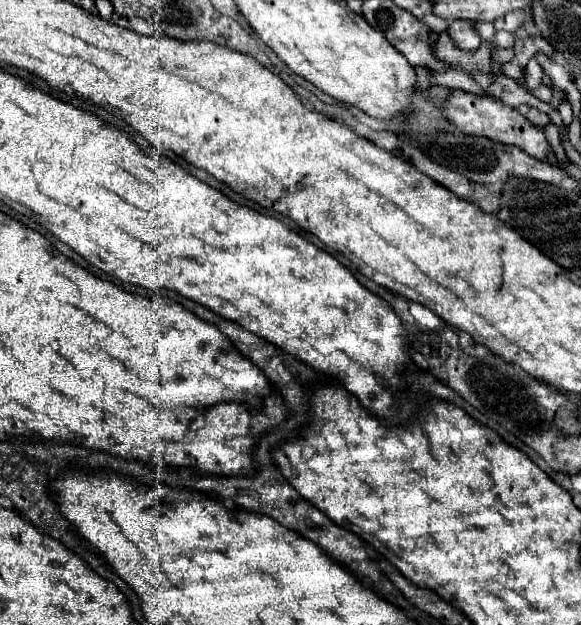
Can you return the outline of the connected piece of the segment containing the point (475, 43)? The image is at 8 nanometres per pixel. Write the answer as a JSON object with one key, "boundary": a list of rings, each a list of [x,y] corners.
{"boundary":[[[453,20],[453,22],[449,22],[449,34],[461,50],[473,52],[481,44],[481,34],[477,32],[477,28],[473,24],[475,24],[473,20]]]}

